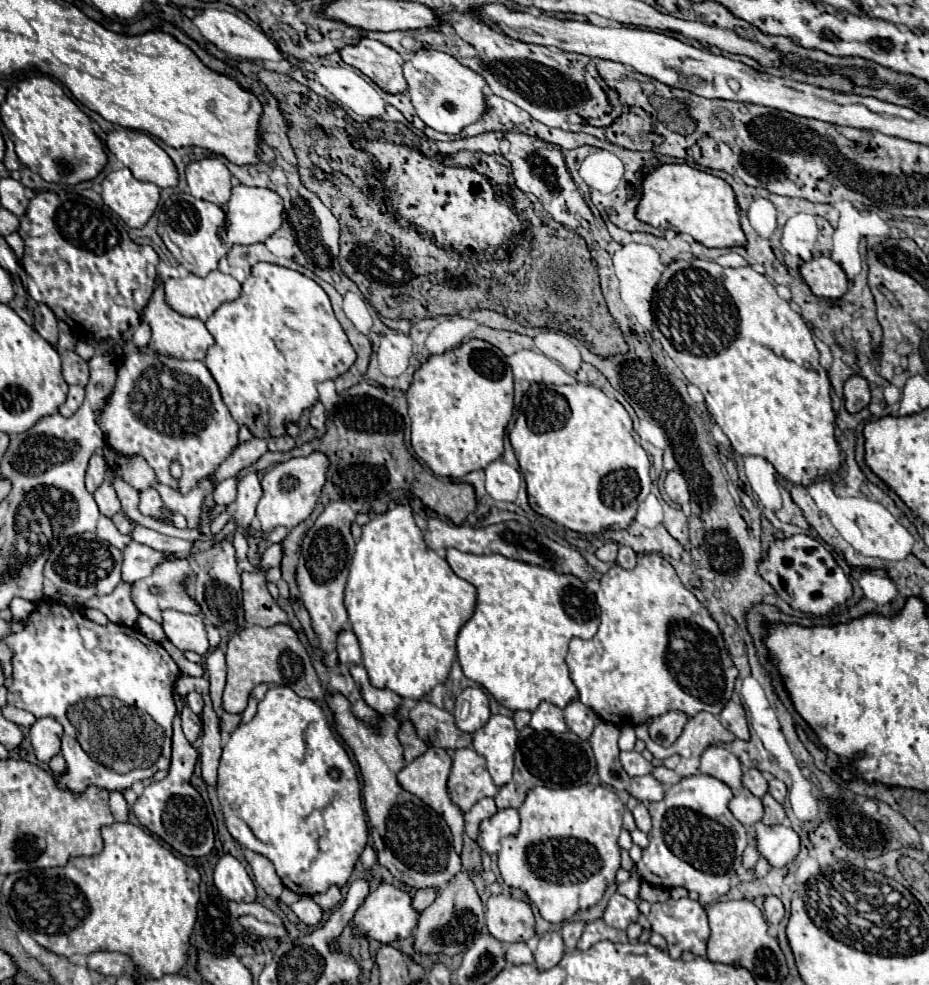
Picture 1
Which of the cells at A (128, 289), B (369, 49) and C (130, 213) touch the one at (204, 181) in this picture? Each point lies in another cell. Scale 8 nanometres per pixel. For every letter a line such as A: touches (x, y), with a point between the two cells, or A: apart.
A: apart
B: apart
C: apart

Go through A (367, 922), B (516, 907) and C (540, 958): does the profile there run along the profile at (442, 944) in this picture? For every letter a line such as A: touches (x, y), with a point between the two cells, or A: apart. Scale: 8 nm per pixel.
A: touches (415, 925)
B: touches (484, 909)
C: apart

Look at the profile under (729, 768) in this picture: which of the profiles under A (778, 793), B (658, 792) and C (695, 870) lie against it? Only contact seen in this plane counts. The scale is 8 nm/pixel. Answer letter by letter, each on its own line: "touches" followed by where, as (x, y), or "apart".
A: apart
B: apart
C: touches (719, 780)

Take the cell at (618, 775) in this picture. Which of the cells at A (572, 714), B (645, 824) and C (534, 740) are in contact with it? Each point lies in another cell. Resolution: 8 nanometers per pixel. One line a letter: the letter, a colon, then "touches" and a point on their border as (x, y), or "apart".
A: touches (593, 729)
B: apart
C: touches (593, 755)

